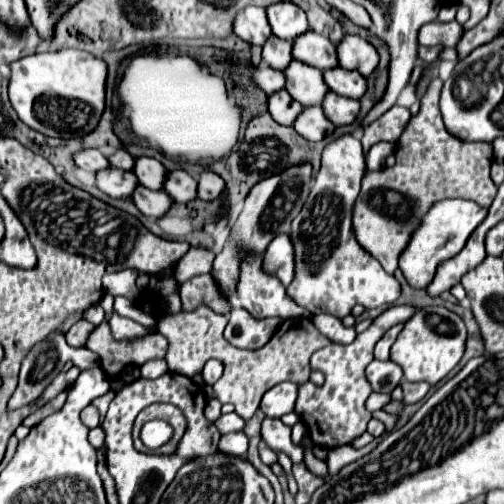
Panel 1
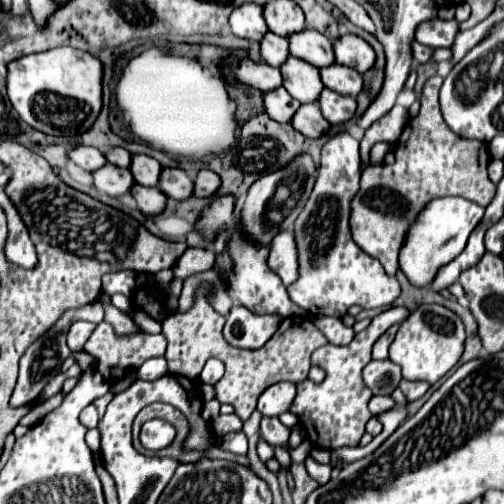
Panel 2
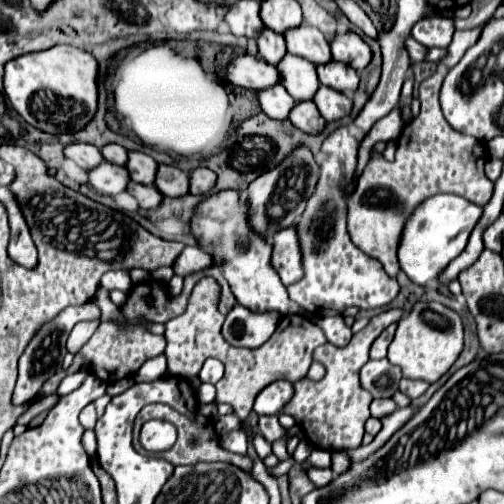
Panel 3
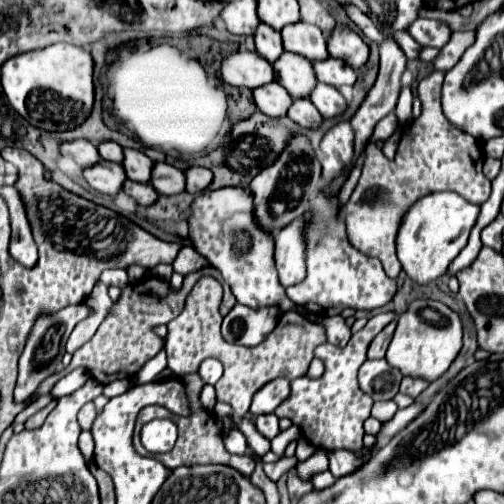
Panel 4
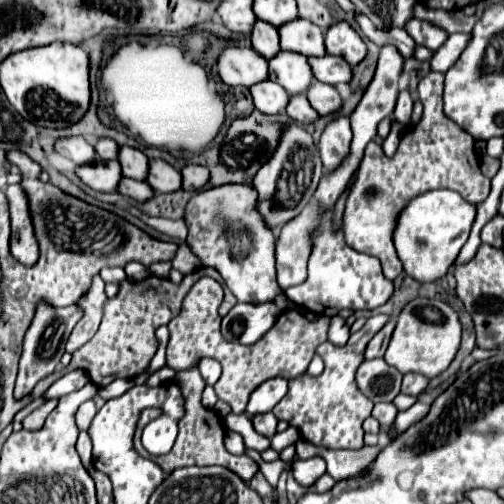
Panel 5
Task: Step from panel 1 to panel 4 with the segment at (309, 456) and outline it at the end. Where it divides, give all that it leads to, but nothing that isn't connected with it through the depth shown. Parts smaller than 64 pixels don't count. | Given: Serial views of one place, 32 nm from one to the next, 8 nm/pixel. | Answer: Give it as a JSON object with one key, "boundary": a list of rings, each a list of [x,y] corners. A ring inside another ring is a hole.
{"boundary":[[[322,472],[322,474],[316,474],[316,476],[312,478],[312,486],[314,486],[316,490],[330,488],[334,482],[336,482],[336,478],[334,478],[330,472]]]}

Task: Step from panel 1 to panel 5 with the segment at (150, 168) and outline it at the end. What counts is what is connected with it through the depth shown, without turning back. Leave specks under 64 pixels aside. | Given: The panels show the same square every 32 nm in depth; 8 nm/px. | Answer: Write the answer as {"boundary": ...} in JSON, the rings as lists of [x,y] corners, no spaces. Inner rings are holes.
{"boundary":[[[118,146],[118,162],[122,166],[122,174],[128,178],[144,180],[144,174],[148,174],[148,158],[138,148]]]}

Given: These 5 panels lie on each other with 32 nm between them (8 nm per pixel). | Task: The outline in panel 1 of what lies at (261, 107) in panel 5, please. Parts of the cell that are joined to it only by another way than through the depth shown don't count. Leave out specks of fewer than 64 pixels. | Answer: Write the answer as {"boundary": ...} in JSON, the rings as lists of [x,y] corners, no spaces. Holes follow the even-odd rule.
{"boundary":[[[278,90],[268,96],[268,112],[278,124],[292,126],[292,120],[296,118],[296,112],[300,112],[302,104],[296,104],[292,96],[286,90]]]}

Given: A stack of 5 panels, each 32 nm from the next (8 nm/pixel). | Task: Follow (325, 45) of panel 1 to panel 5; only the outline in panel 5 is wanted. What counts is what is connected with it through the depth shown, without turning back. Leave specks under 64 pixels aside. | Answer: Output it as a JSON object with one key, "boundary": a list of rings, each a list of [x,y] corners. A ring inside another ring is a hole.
{"boundary":[[[296,18],[278,28],[280,48],[290,52],[300,52],[304,56],[322,56],[324,54],[324,34],[322,30],[304,20]]]}

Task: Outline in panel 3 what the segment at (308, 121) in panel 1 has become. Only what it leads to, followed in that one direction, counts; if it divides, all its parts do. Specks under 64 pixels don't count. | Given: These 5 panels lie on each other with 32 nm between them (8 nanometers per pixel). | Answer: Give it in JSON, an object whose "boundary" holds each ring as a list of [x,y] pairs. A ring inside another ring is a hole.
{"boundary":[[[310,100],[296,102],[296,106],[292,108],[292,112],[290,112],[288,118],[290,118],[292,124],[296,124],[300,130],[312,132],[312,134],[320,132],[320,130],[324,128],[324,124],[326,124],[326,120],[320,116],[316,104],[310,102]]]}

